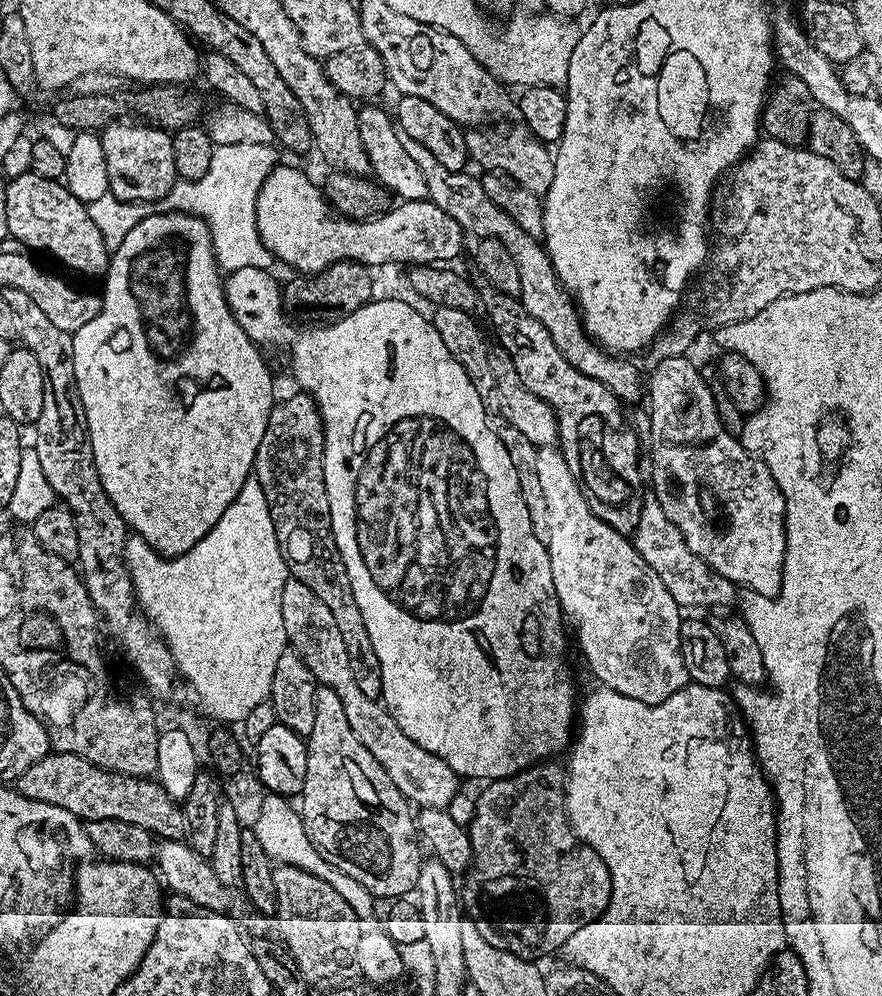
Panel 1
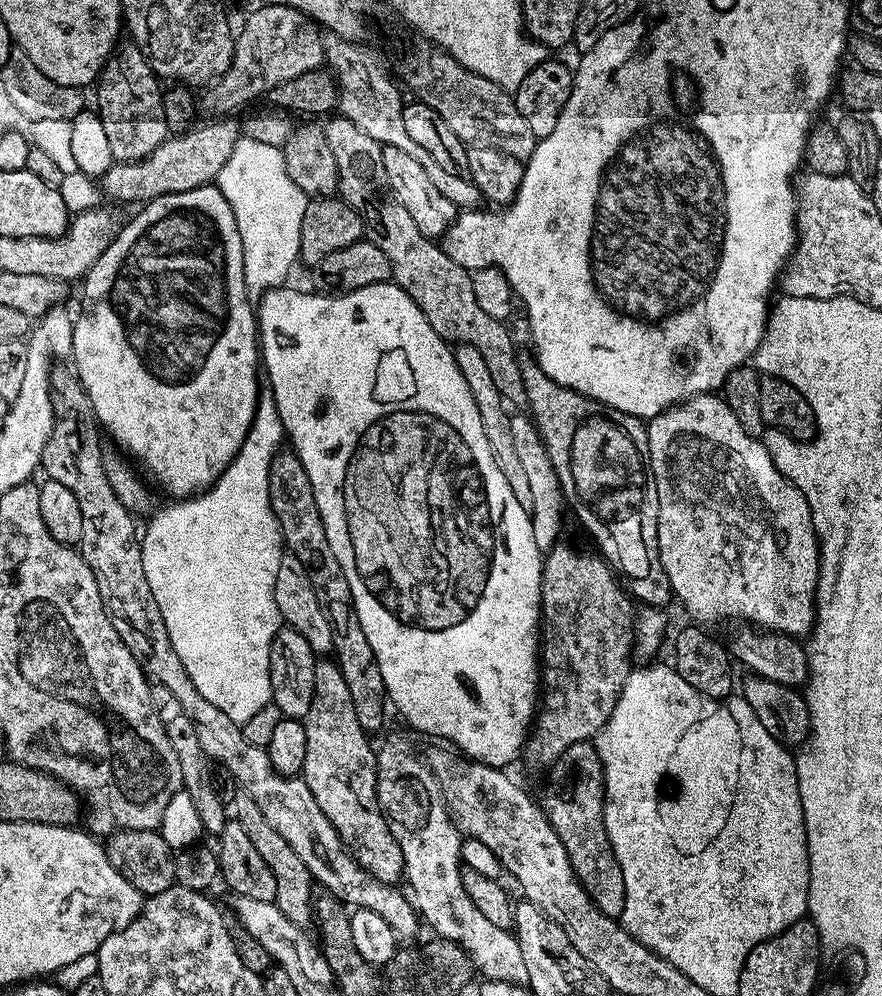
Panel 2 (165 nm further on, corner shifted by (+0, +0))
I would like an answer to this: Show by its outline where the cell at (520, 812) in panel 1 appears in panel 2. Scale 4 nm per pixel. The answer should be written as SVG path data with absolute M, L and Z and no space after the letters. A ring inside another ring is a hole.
M583 740L570 746L551 764L550 772L552 772L552 781L544 792L544 800L542 799L544 814L552 823L558 838L562 838L572 869L575 870L580 884L588 891L588 896L600 907L601 912L613 918L619 918L626 902L626 886L604 825L604 767L596 753L595 743Z

